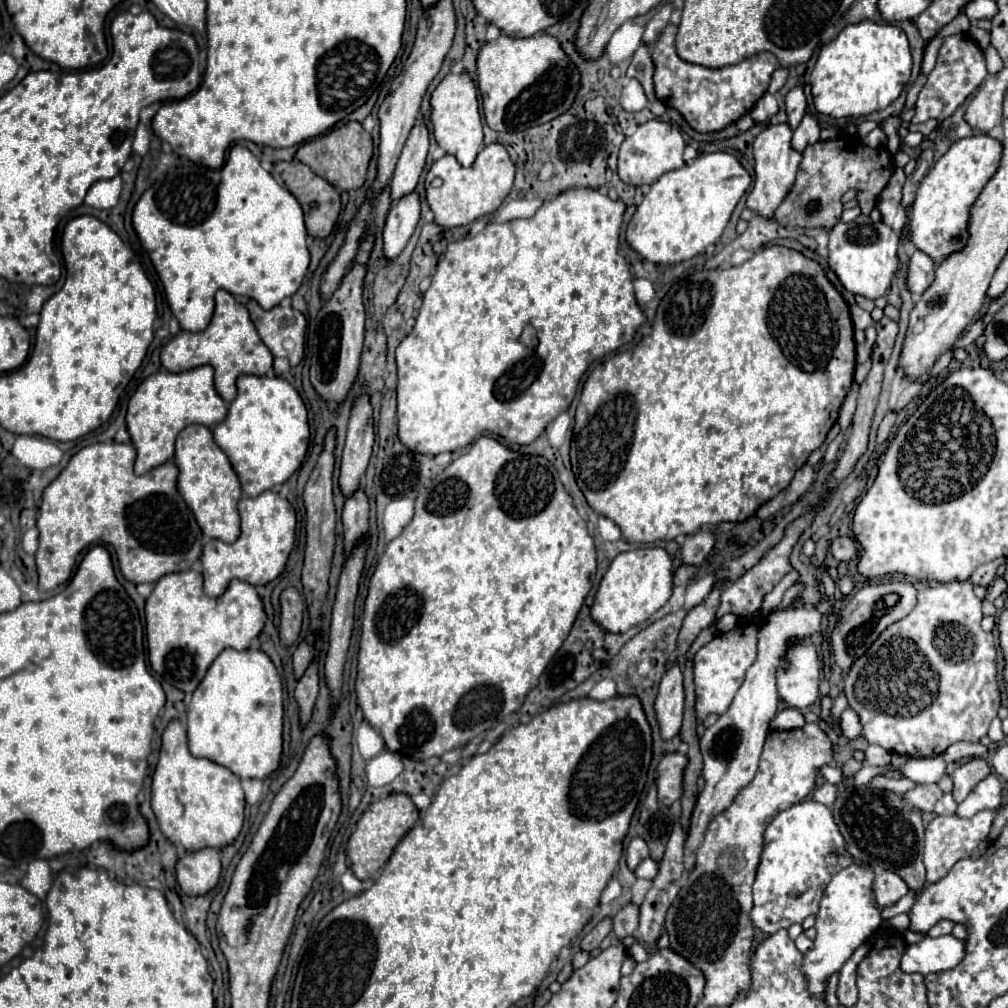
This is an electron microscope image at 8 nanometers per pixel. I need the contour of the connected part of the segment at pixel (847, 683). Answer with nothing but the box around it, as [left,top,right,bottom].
[844,580,1000,758]

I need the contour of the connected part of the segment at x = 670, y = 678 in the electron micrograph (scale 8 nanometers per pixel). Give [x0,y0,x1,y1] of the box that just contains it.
[654,666,684,740]

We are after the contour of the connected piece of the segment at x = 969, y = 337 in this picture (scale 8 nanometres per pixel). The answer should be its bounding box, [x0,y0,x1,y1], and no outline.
[953,314,986,354]

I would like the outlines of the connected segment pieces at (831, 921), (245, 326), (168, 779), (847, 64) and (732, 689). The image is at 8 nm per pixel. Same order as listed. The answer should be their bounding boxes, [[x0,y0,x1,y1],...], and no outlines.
[[802,864,882,998],[160,290,272,404],[150,720,244,850],[810,20,912,118],[694,622,758,722]]

